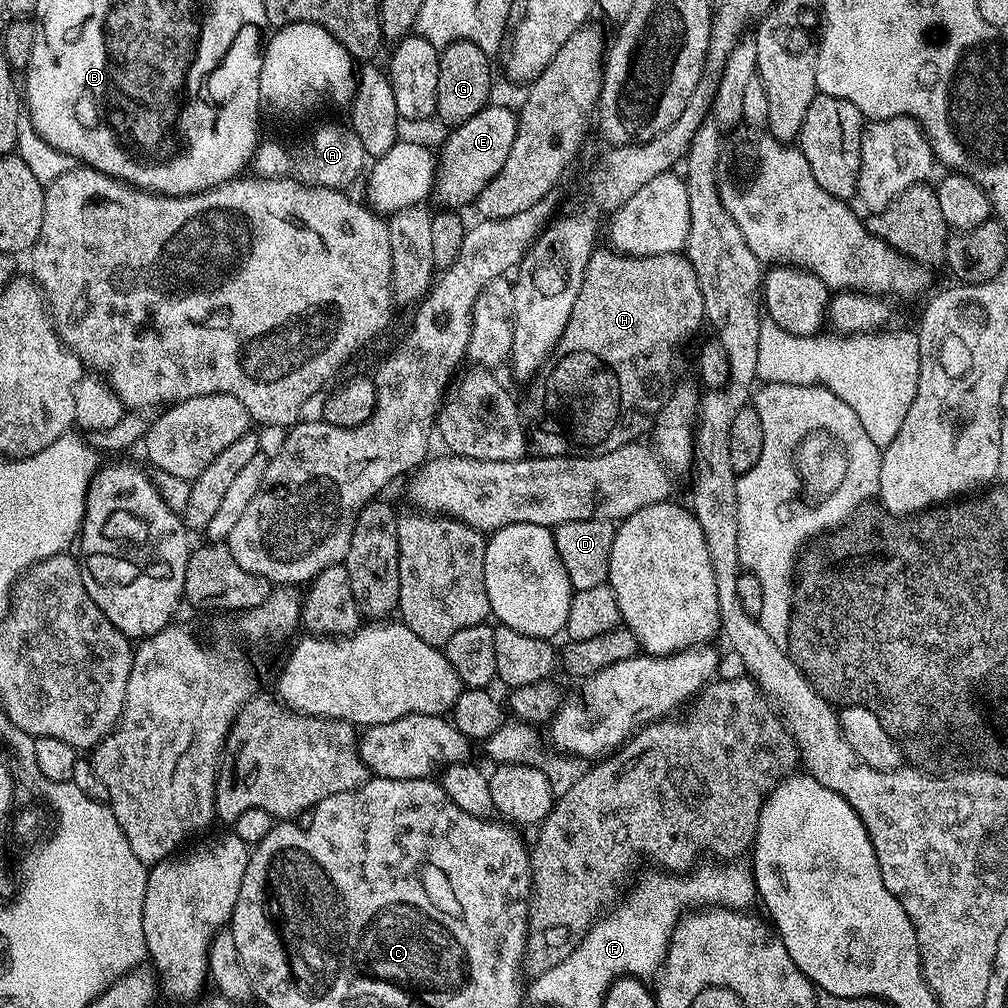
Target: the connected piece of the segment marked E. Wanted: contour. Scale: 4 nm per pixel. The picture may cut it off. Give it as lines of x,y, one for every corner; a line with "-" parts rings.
489,103
487,108
483,108
474,118
470,118
464,124
457,124
449,131
444,143
438,148
438,163
436,165
436,183
434,185
434,200
440,206
447,206
452,210
463,209
463,204
471,205
477,196
482,194
482,190
502,170
502,162
510,158
510,146
514,146
516,137
516,123
518,116
504,104

